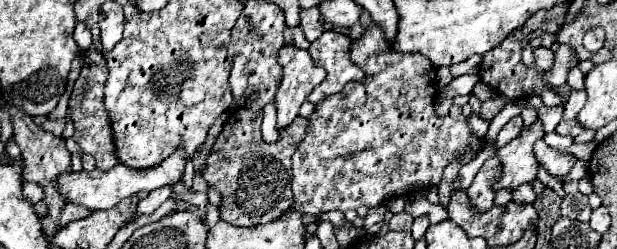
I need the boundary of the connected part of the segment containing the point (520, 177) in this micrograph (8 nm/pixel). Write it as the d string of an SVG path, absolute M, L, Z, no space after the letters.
M536 119L530 127L522 127L520 135L514 141L498 149L498 157L502 161L502 179L494 185L496 191L504 187L516 189L522 183L536 179L536 171L540 163L536 161L532 147L542 137L544 137L542 121Z

